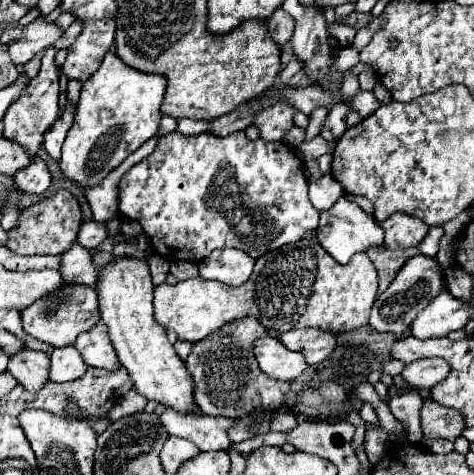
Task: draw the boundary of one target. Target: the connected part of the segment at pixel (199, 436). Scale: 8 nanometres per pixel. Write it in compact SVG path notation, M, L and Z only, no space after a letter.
M167 409L159 419L171 435L179 435L193 441L201 451L226 451L231 444L227 433L235 423L235 419L231 417L207 417L197 411L181 415L173 409Z

